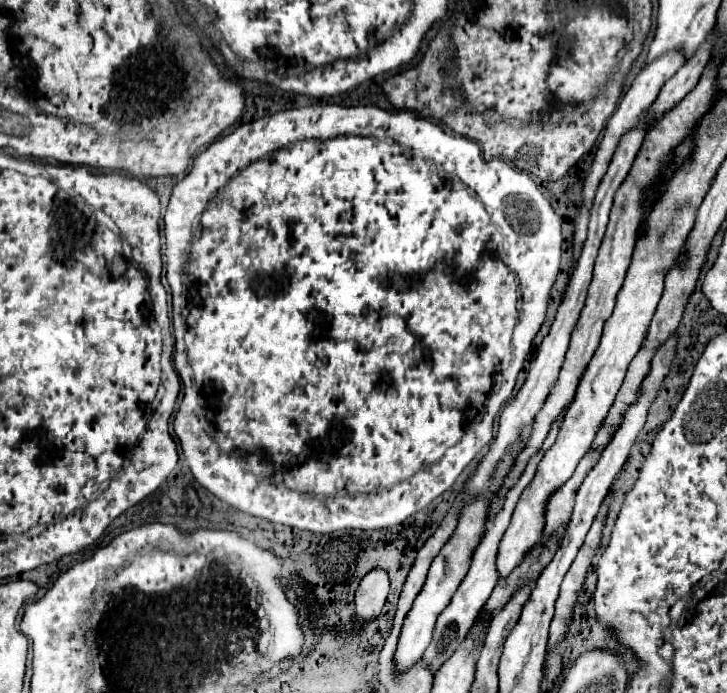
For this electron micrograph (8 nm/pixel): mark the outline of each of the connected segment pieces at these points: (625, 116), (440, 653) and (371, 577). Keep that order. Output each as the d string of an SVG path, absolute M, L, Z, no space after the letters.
M667 51L667 53L663 53L661 57L657 57L657 61L651 61L651 63L635 77L633 85L629 87L629 91L627 91L625 97L621 99L617 111L615 111L613 117L609 119L609 123L607 123L607 127L605 127L603 141L601 141L601 145L599 145L599 149L597 149L597 153L595 153L593 165L591 165L587 177L585 177L585 185L583 185L583 205L581 205L581 211L579 211L577 221L575 221L575 239L573 239L573 259L575 259L575 261L577 261L579 251L581 251L581 245L583 245L583 241L585 241L587 223L589 223L589 205L593 205L593 193L597 191L597 185L599 185L601 177L605 175L605 169L609 167L609 157L613 157L611 153L613 153L613 149L617 147L617 141L621 139L621 133L627 133L633 123L637 125L637 117L639 117L645 109L649 109L649 107L653 105L653 101L657 99L657 93L661 91L661 85L663 85L669 77L673 77L673 73L677 73L677 69L679 69L683 63L685 63L685 57L683 57L681 51Z
M561 411L561 415L551 423L551 429L549 429L549 433L547 433L547 437L545 437L541 449L539 449L535 455L529 457L525 471L521 473L521 477L517 479L517 483L507 491L505 503L503 503L501 511L499 511L499 513L493 517L493 521L489 521L489 525L487 525L485 541L481 541L481 545L477 547L477 553L473 555L473 565L471 565L471 569L469 569L465 581L461 583L461 589L457 589L457 593L453 595L453 601L445 607L445 613L441 613L441 617L437 619L435 633L433 633L433 641L431 641L431 645L427 647L427 651L423 653L423 661L429 665L429 669L431 669L433 673L437 673L437 669L439 669L439 667L455 653L457 645L465 639L465 633L471 629L471 625L473 625L473 621L475 621L475 615L477 615L479 609L485 605L485 601L489 599L489 595L491 595L491 591L495 589L497 581L501 579L501 575L499 575L499 571L497 571L497 563L495 563L495 559L497 559L497 549L499 549L499 543L501 543L501 537L503 537L505 529L509 527L511 515L513 515L513 511L515 511L515 505L517 505L517 501L519 501L523 489L525 489L525 487L529 485L529 481L535 477L535 471L537 471L539 461L543 459L545 451L555 443L557 435L559 435L559 427L561 427L561 423L563 423L563 417L565 417L565 411Z
M381 567L371 569L359 583L355 593L355 617L357 621L369 621L381 613L381 607L389 593L389 573Z

